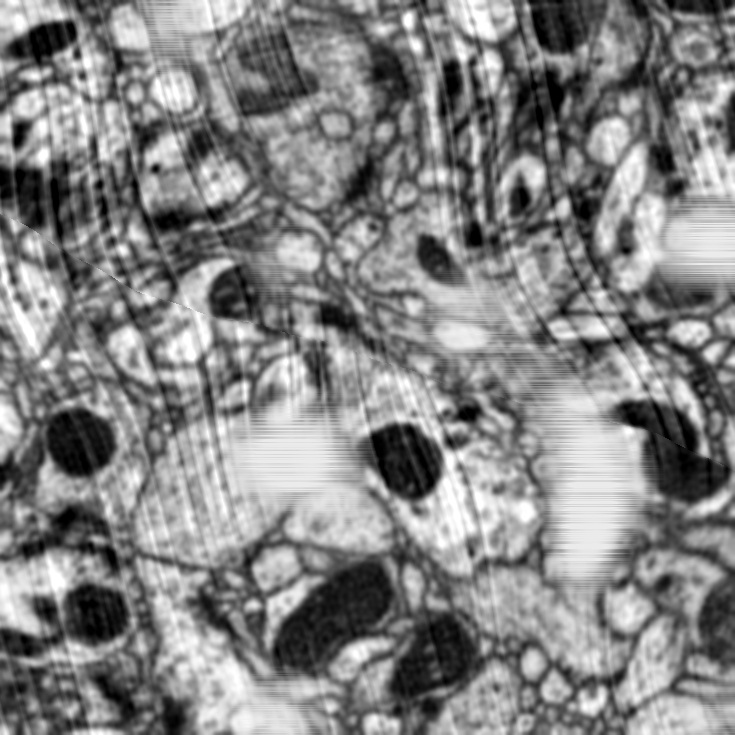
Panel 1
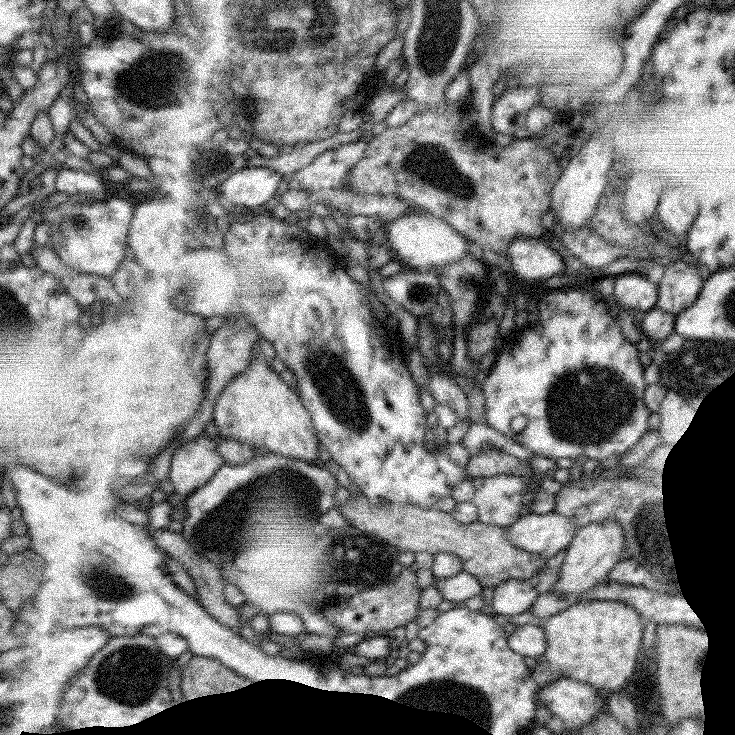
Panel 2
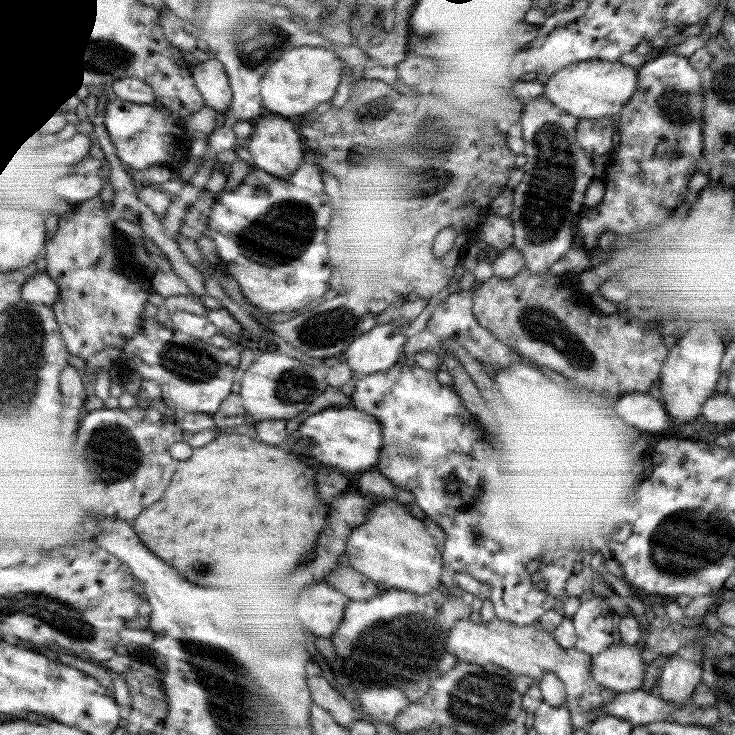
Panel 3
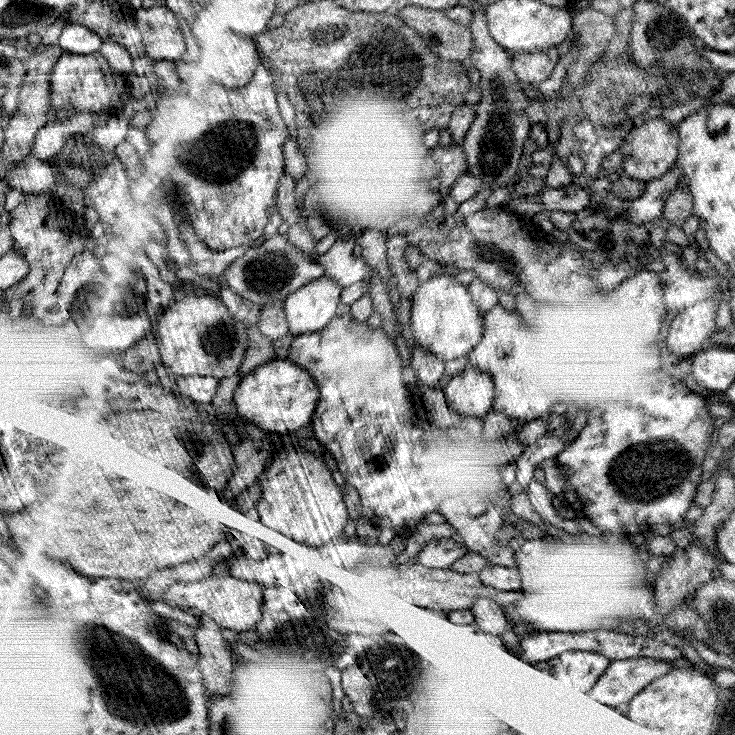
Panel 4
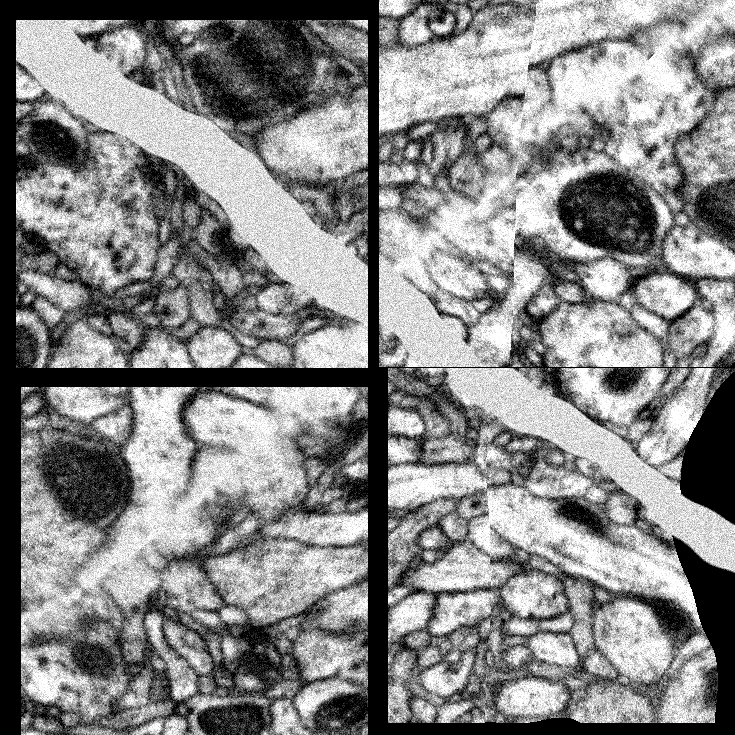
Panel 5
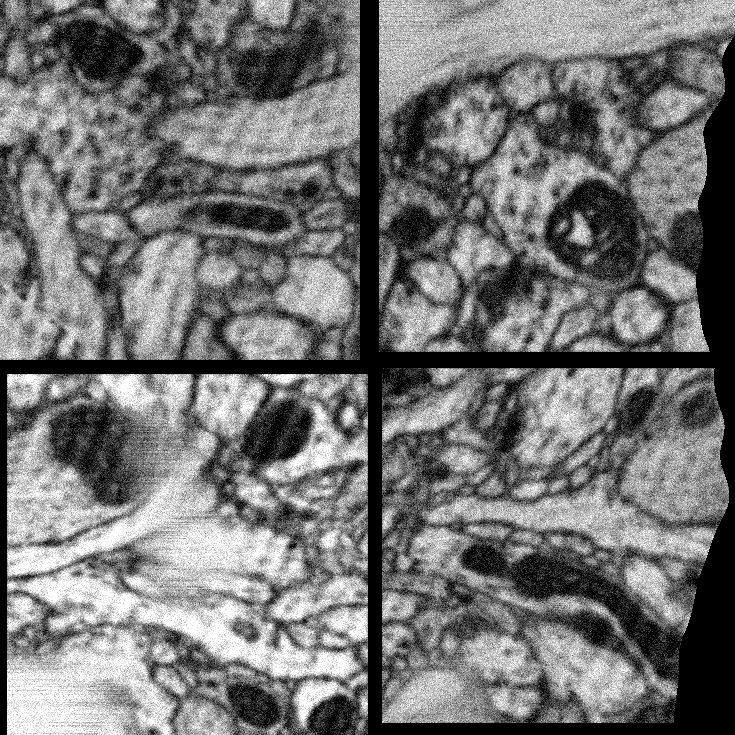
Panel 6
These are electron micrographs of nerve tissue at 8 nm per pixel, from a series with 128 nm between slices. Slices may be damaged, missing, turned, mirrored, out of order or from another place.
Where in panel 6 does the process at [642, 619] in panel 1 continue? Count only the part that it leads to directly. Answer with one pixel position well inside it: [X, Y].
[363, 624]

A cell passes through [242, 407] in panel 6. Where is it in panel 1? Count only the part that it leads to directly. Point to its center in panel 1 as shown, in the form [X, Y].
[331, 516]

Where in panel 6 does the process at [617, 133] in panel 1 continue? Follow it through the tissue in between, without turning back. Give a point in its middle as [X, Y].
[530, 82]

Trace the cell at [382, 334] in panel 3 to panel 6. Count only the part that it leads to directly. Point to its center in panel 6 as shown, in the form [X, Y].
[219, 270]

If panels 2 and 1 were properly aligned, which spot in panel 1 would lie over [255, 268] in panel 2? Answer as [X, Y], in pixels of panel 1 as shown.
[342, 372]

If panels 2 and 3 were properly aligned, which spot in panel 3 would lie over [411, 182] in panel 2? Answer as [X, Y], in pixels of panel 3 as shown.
[529, 338]

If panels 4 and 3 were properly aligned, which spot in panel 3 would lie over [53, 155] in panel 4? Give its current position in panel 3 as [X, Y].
[103, 199]

